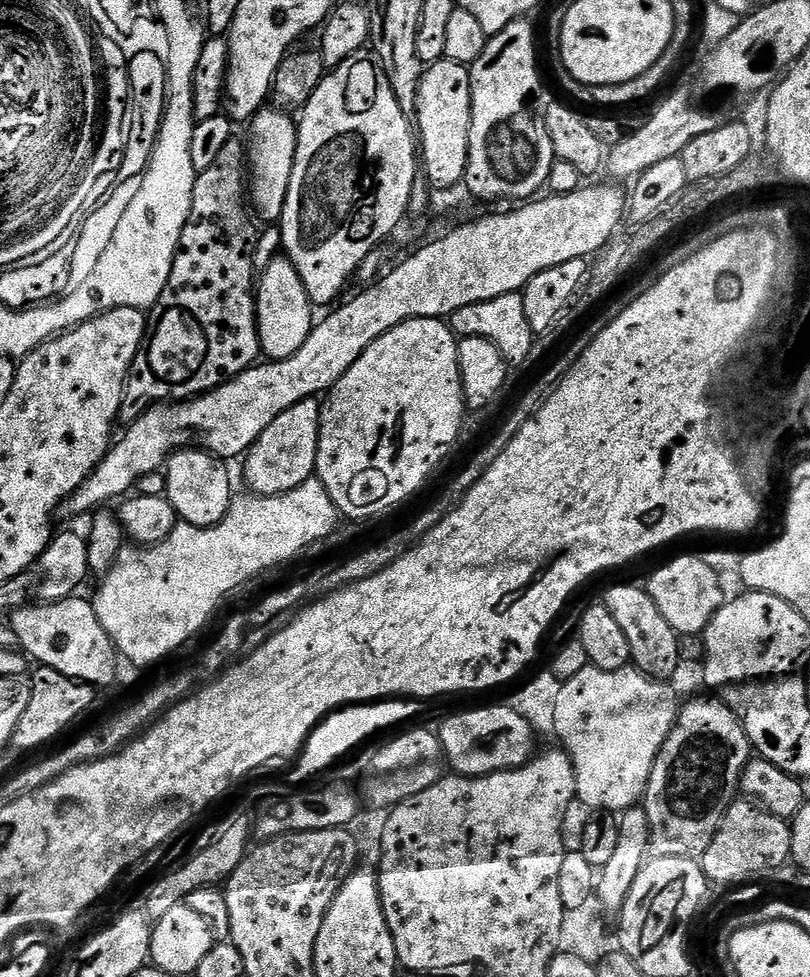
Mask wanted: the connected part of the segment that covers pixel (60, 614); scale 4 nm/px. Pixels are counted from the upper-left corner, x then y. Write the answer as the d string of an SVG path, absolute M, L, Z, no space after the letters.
M82 596L35 604L13 609L8 618L21 649L41 667L58 670L64 677L96 688L110 685L118 674L120 655L113 640L102 629L95 605Z

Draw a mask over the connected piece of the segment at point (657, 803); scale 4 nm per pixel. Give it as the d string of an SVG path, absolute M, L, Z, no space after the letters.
M692 698L676 713L676 724L670 730L658 758L654 762L654 770L648 779L644 791L642 807L646 810L650 822L651 855L662 858L686 858L699 861L710 850L710 842L714 842L714 834L720 828L722 818L732 801L740 792L740 779L748 761L753 759L754 749L748 740L744 724L740 717L719 699L700 700Z

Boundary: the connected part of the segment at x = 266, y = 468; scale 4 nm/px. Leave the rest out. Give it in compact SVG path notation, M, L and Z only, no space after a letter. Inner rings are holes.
M319 399L303 400L290 406L290 410L278 414L278 418L274 418L274 422L270 422L270 426L262 430L262 434L254 441L242 460L244 480L252 487L249 489L255 495L286 494L302 486L302 482L313 479L320 437L321 407Z

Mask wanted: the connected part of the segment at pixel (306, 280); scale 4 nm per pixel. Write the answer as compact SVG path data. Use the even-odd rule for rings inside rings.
M368 50L331 69L300 113L294 170L278 225L283 251L294 262L309 300L316 306L331 305L341 299L340 291L348 279L355 277L363 260L377 251L379 244L409 215L410 194L418 178L418 140L409 116L394 98L384 69Z

